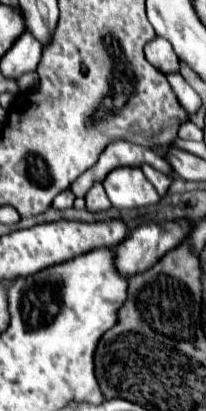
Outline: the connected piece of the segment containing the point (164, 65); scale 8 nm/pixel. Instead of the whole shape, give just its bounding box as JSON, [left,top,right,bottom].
[145,36,179,74]

